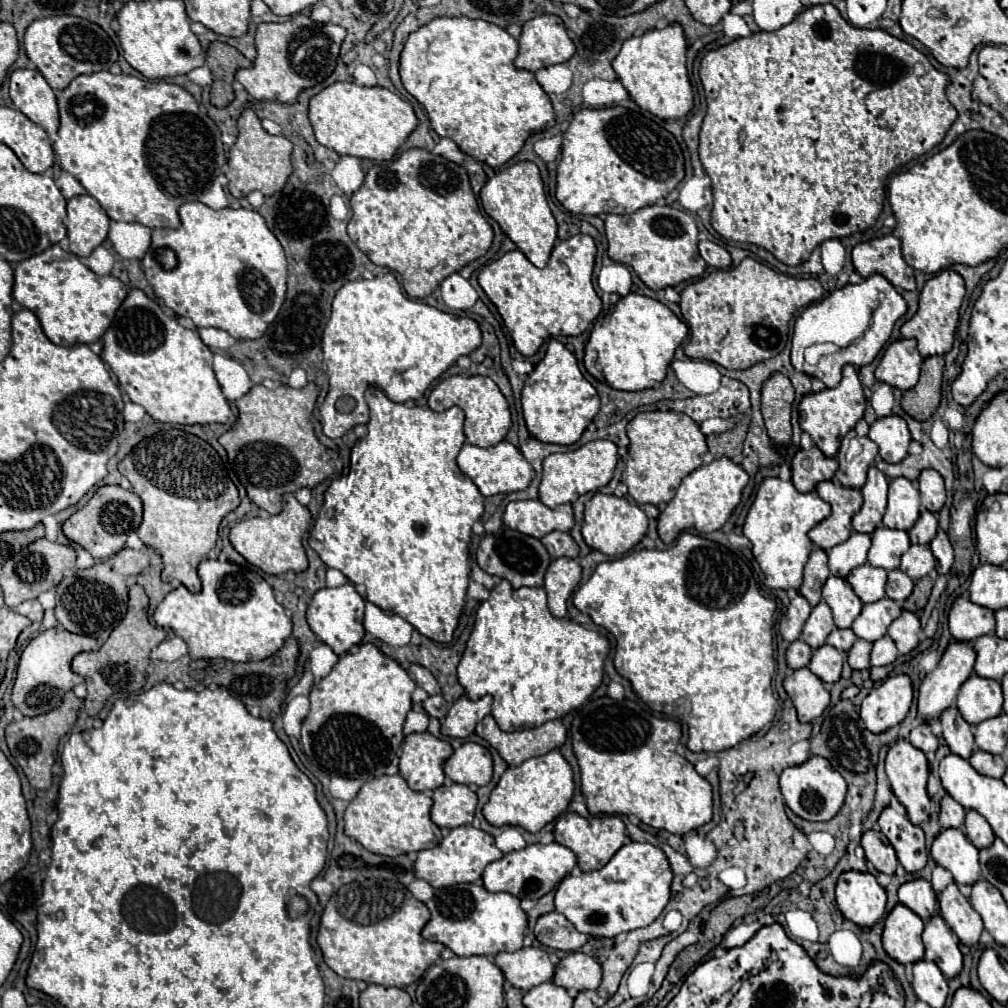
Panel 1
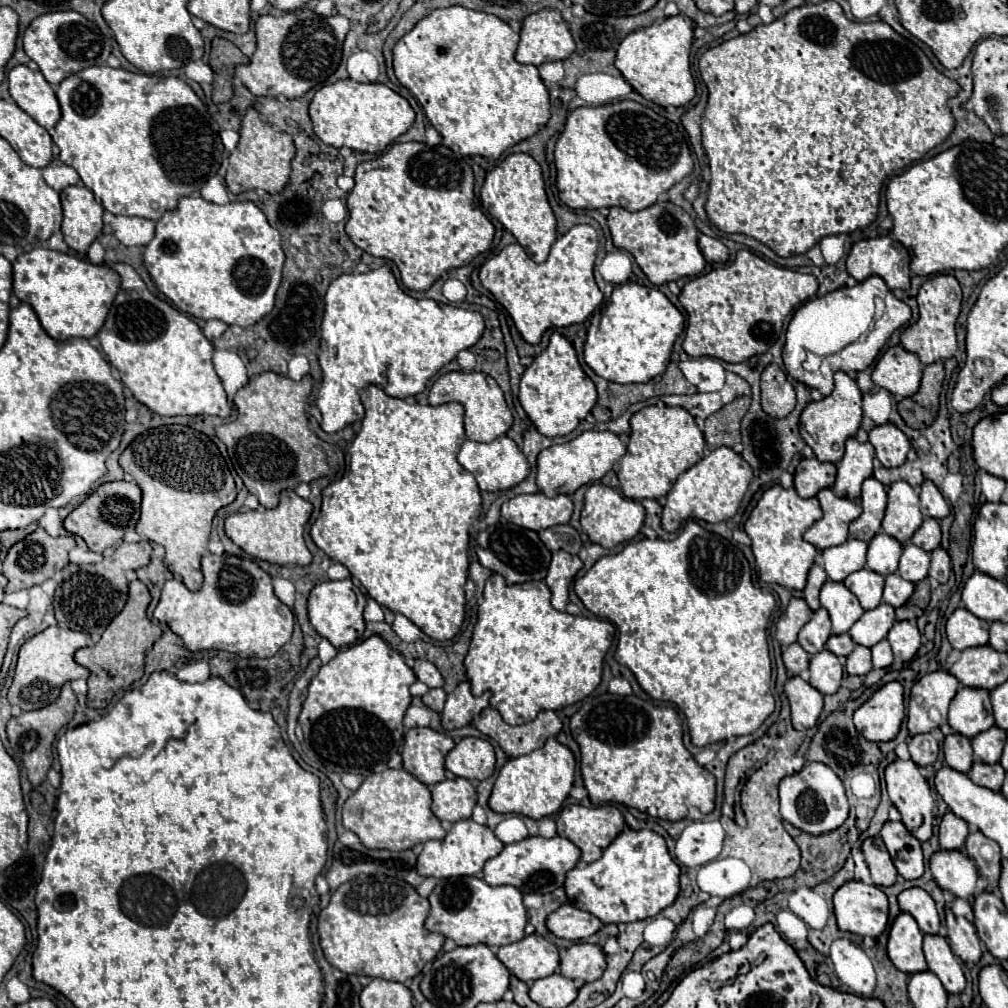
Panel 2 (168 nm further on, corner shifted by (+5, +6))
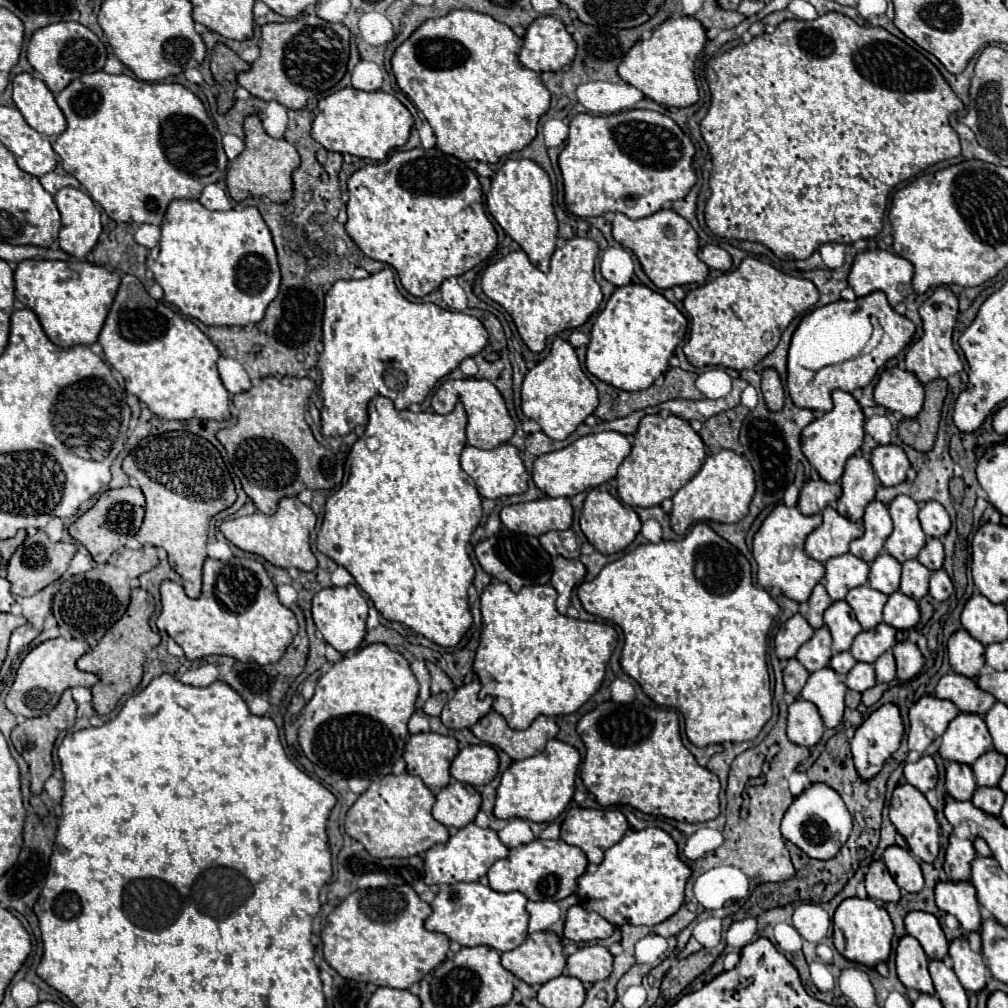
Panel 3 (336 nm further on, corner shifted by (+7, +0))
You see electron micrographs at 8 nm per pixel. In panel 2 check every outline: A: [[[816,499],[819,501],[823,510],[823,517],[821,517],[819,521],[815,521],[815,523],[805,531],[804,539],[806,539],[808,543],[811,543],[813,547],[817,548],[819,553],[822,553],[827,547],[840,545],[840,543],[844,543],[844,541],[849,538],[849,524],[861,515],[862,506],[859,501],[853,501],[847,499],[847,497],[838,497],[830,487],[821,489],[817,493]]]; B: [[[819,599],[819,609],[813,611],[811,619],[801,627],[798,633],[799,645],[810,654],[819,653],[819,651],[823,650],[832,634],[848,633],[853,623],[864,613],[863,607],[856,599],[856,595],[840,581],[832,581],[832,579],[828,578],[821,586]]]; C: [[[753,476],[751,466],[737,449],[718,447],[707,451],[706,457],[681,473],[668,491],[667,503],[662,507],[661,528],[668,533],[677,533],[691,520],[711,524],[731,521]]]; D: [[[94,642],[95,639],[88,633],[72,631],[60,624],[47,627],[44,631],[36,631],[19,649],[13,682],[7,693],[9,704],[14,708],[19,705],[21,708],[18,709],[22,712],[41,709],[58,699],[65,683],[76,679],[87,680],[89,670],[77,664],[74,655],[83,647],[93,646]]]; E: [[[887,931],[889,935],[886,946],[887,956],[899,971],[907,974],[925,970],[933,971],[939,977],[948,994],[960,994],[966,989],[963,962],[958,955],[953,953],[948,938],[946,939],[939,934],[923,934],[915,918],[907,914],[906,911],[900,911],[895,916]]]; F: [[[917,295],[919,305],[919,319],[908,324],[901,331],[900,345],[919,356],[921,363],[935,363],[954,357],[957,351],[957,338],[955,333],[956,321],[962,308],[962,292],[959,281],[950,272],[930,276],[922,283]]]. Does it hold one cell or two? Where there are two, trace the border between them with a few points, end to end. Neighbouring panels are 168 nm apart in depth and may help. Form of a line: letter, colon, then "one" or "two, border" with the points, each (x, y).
A: one
B: two, border (820, 606), (826, 610), (829, 616), (832, 633)
C: one
D: one
E: two, border (924, 934), (921, 950), (928, 969)
F: one

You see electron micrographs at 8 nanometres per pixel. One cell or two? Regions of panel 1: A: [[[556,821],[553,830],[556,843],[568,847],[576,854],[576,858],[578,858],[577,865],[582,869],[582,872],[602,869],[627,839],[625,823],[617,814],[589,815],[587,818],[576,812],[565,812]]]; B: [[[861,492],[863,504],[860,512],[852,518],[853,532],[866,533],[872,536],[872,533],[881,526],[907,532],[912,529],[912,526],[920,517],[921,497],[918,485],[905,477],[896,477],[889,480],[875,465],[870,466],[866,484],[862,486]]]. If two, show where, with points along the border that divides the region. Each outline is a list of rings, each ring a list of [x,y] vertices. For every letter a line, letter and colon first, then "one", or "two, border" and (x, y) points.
A: one
B: two, border (889, 480), (886, 494), (887, 500), (882, 518), (883, 525)

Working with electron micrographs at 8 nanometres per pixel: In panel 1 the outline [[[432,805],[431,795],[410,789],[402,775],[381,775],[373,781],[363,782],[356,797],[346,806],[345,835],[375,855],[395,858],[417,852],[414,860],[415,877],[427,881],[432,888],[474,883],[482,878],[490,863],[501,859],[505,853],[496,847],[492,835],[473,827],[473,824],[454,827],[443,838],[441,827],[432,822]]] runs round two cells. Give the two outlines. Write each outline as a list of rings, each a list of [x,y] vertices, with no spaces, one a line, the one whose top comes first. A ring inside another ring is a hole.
[[[381,775],[373,781],[363,782],[356,797],[346,806],[345,835],[357,841],[369,853],[390,858],[436,847],[442,842],[443,835],[441,827],[432,822],[432,805],[431,795],[410,789],[402,775]]]
[[[473,824],[454,827],[446,837],[442,838],[439,845],[417,852],[414,860],[415,877],[427,881],[432,888],[474,883],[477,879],[482,878],[490,863],[501,859],[504,854],[496,847],[495,838],[486,831],[473,827]]]

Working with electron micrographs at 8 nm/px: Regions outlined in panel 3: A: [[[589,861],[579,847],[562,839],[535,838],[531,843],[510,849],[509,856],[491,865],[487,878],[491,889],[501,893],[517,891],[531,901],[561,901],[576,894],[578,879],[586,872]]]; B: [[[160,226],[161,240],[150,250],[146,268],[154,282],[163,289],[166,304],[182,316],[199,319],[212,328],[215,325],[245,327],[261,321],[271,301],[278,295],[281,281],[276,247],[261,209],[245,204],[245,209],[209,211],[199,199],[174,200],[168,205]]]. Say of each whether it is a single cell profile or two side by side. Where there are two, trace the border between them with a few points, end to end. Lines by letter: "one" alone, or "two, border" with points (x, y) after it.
A: one
B: one

